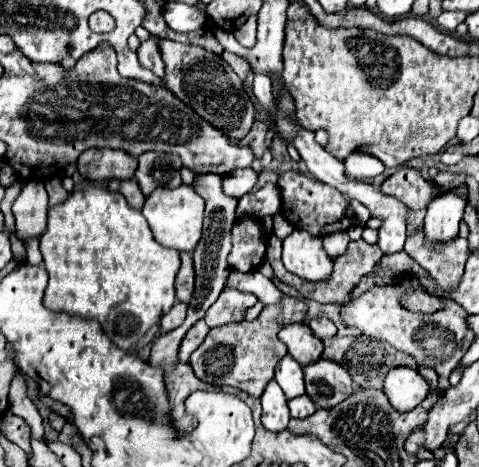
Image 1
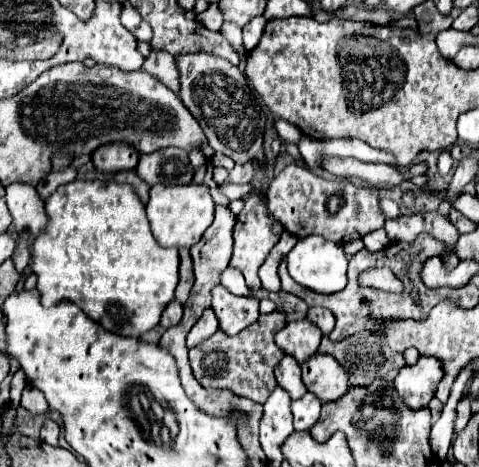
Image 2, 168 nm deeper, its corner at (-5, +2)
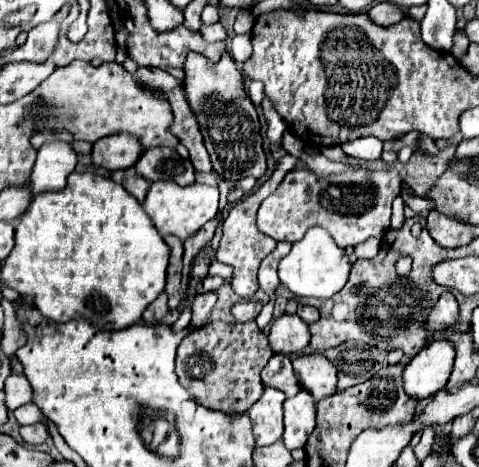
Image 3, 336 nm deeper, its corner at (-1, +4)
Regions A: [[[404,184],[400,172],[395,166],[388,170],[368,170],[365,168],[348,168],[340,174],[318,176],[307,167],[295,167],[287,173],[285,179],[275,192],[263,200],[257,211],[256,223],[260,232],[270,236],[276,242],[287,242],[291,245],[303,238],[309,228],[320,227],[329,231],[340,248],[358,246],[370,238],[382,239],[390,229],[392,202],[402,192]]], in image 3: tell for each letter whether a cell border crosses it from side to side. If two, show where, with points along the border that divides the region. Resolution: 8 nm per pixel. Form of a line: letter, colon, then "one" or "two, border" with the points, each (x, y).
A: one

